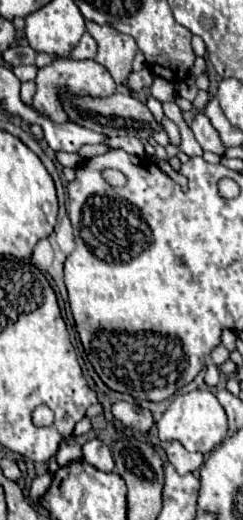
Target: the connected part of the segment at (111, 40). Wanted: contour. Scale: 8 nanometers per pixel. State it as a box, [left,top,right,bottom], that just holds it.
[87,21,137,85]

